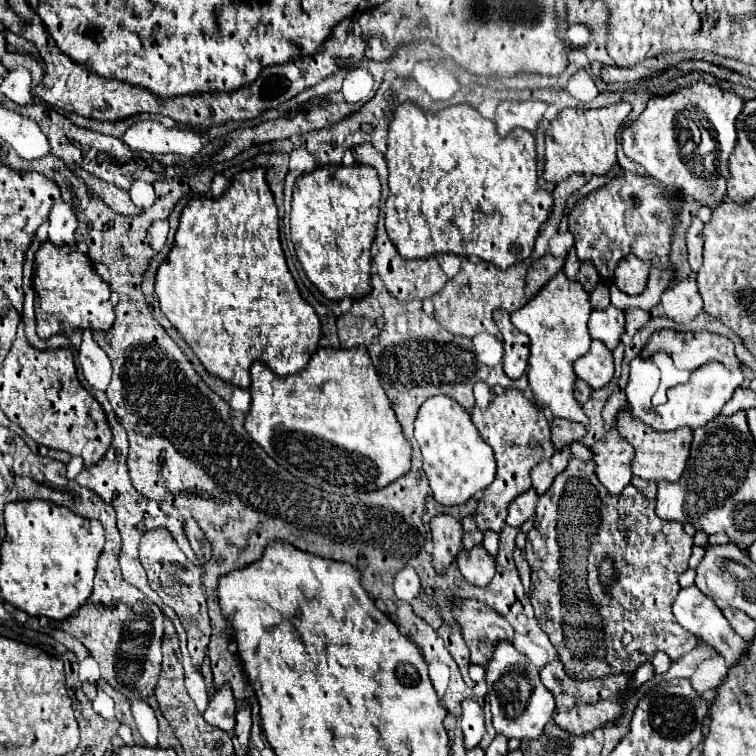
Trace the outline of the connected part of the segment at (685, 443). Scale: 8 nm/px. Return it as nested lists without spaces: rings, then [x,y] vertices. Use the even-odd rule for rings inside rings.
[[[629,406],[621,410],[621,414],[617,414],[617,422],[615,422],[617,430],[621,436],[625,436],[625,440],[635,448],[635,458],[631,462],[633,466],[633,474],[645,480],[669,480],[669,482],[677,482],[685,470],[687,458],[689,458],[689,448],[691,448],[691,438],[693,432],[689,428],[677,428],[673,432],[657,432],[651,426],[645,426],[641,420],[635,420],[631,416]]]

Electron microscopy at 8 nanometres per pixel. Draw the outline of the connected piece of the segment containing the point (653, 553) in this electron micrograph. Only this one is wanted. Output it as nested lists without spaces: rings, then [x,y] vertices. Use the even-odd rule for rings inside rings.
[[[571,458],[567,468],[557,474],[553,486],[543,494],[539,496],[539,502],[537,502],[537,514],[535,514],[535,524],[531,528],[531,532],[527,534],[527,546],[525,546],[525,558],[531,566],[531,592],[529,592],[529,598],[531,598],[531,604],[535,608],[535,618],[541,626],[541,630],[549,636],[551,644],[557,648],[559,652],[559,658],[565,666],[565,672],[577,680],[587,680],[587,678],[603,678],[603,676],[609,676],[609,674],[631,674],[635,672],[635,668],[643,662],[649,662],[653,658],[653,654],[657,650],[663,650],[669,654],[669,658],[675,662],[679,656],[687,654],[689,650],[693,650],[697,646],[697,638],[693,634],[689,634],[687,630],[683,630],[673,612],[671,612],[671,604],[673,600],[677,598],[677,592],[679,592],[679,576],[687,570],[687,562],[689,562],[689,556],[691,556],[691,546],[693,546],[693,540],[689,534],[685,534],[683,530],[683,524],[681,522],[669,522],[669,520],[661,520],[657,518],[655,514],[655,500],[647,500],[633,484],[629,484],[619,496],[613,496],[605,490],[605,486],[597,480],[595,472],[593,472],[595,464],[593,460],[589,462],[583,462],[583,460],[577,460],[577,458]],[[605,556],[613,556],[615,560],[615,582],[613,586],[609,588],[609,594],[605,592],[603,594],[603,588],[601,588],[601,582],[599,582],[599,572],[597,572],[597,566],[601,564],[601,560]]]

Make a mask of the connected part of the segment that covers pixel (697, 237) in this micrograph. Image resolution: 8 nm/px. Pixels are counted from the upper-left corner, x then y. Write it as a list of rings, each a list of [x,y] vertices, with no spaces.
[[[695,218],[689,232],[687,232],[687,250],[689,250],[689,264],[691,270],[699,270],[701,268],[701,258],[703,258],[703,238],[701,238],[701,230],[703,230],[703,220]]]

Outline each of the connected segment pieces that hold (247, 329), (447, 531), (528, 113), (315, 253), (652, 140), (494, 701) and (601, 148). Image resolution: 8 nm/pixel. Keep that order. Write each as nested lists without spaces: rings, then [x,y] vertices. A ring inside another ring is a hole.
[[[261,166],[239,172],[219,198],[193,198],[183,208],[175,244],[157,270],[155,292],[161,312],[181,332],[205,370],[239,388],[251,386],[249,368],[255,360],[263,360],[279,376],[289,376],[303,370],[317,350],[321,322],[301,298],[287,268],[279,242],[277,206]]]
[[[435,516],[429,522],[431,536],[433,536],[433,566],[437,572],[443,572],[449,568],[459,550],[461,550],[461,536],[463,528],[461,522],[453,516]]]
[[[503,100],[499,102],[497,114],[495,114],[497,132],[501,136],[507,136],[517,126],[533,132],[541,122],[545,108],[547,108],[547,102],[539,102],[539,100],[525,100],[525,102]]]
[[[321,166],[315,172],[297,178],[293,188],[293,210],[291,210],[291,240],[297,258],[307,278],[321,290],[329,300],[339,302],[341,298],[365,298],[371,290],[371,244],[375,240],[377,218],[379,218],[381,184],[379,176],[371,166]]]
[[[699,80],[671,94],[651,96],[641,116],[621,130],[621,146],[623,152],[639,162],[661,186],[695,196],[713,208],[713,204],[725,196],[725,186],[715,186],[713,178],[729,178],[727,158],[737,142],[735,120],[741,110],[743,100],[735,92]],[[705,142],[717,142],[717,148],[705,154]]]
[[[501,640],[495,646],[495,652],[485,668],[485,682],[489,688],[493,726],[497,734],[507,738],[539,738],[545,724],[551,720],[555,710],[553,694],[539,680],[539,668],[519,654],[511,640]]]
[[[611,104],[593,110],[581,108],[565,108],[559,116],[549,124],[545,132],[545,164],[543,164],[543,178],[545,180],[565,180],[569,174],[607,174],[615,158],[617,146],[617,132],[621,130],[625,118],[631,112],[631,104]]]

